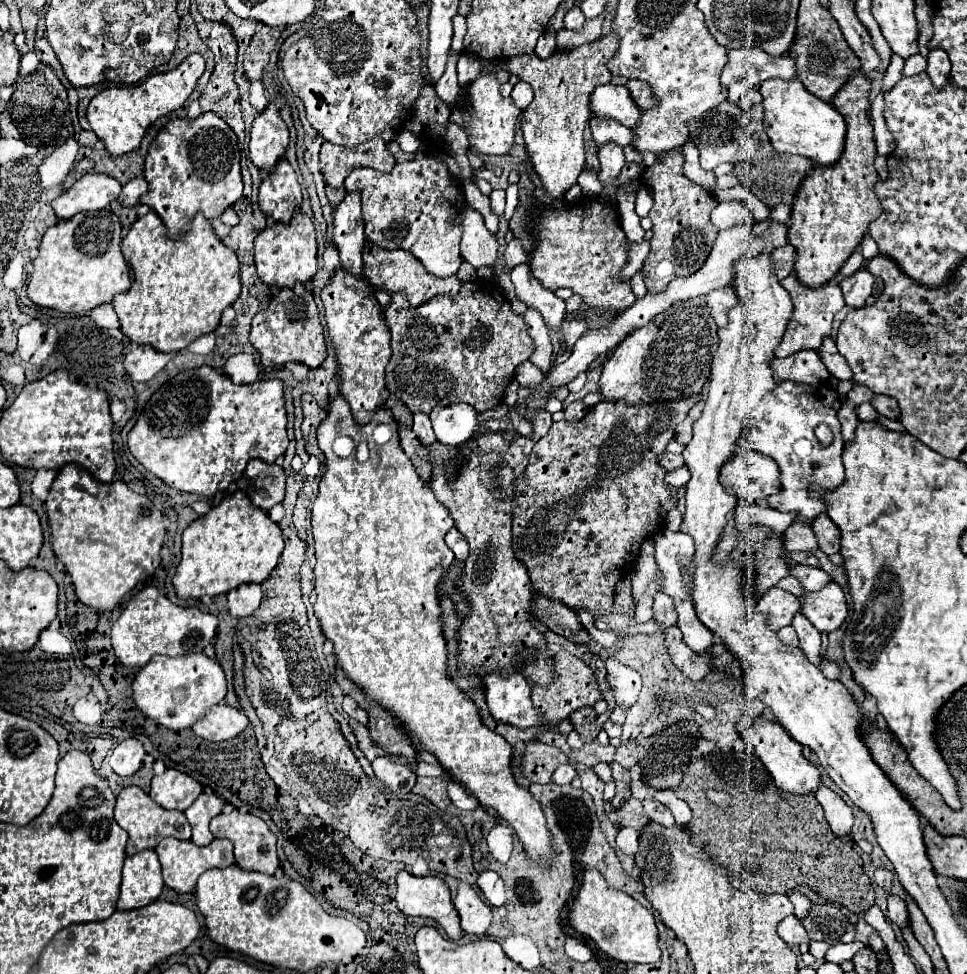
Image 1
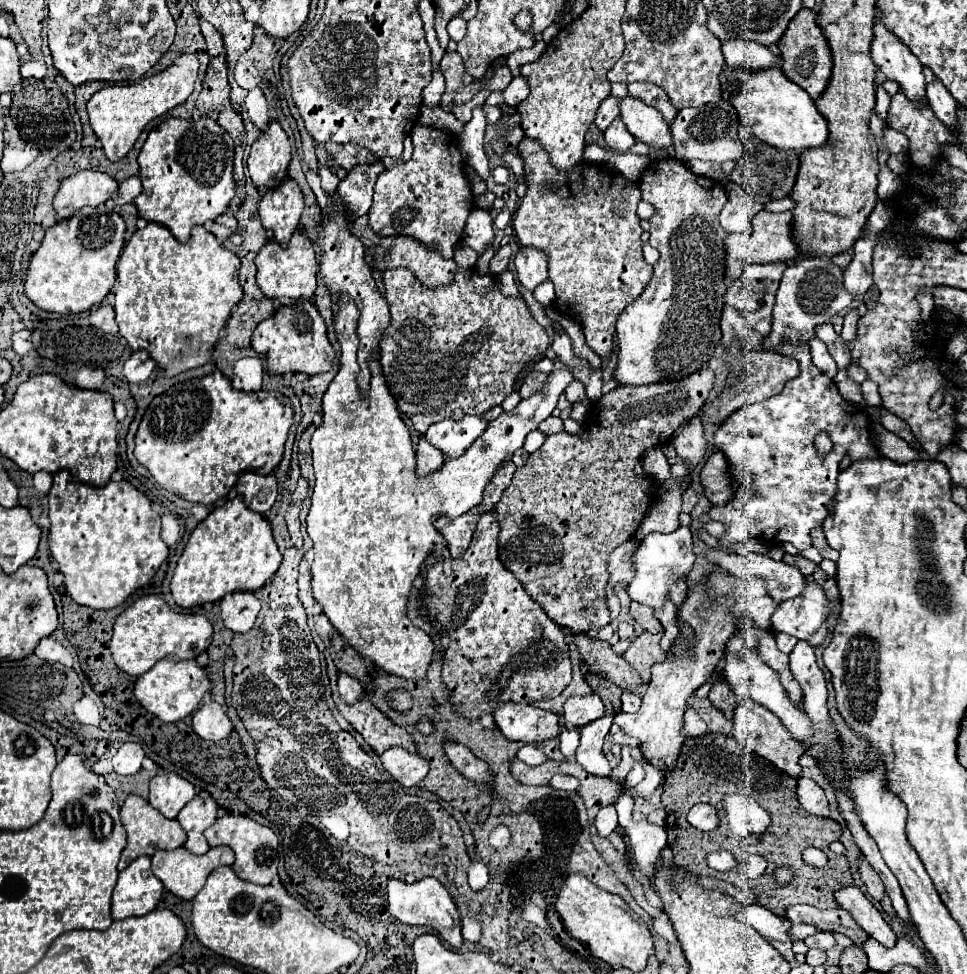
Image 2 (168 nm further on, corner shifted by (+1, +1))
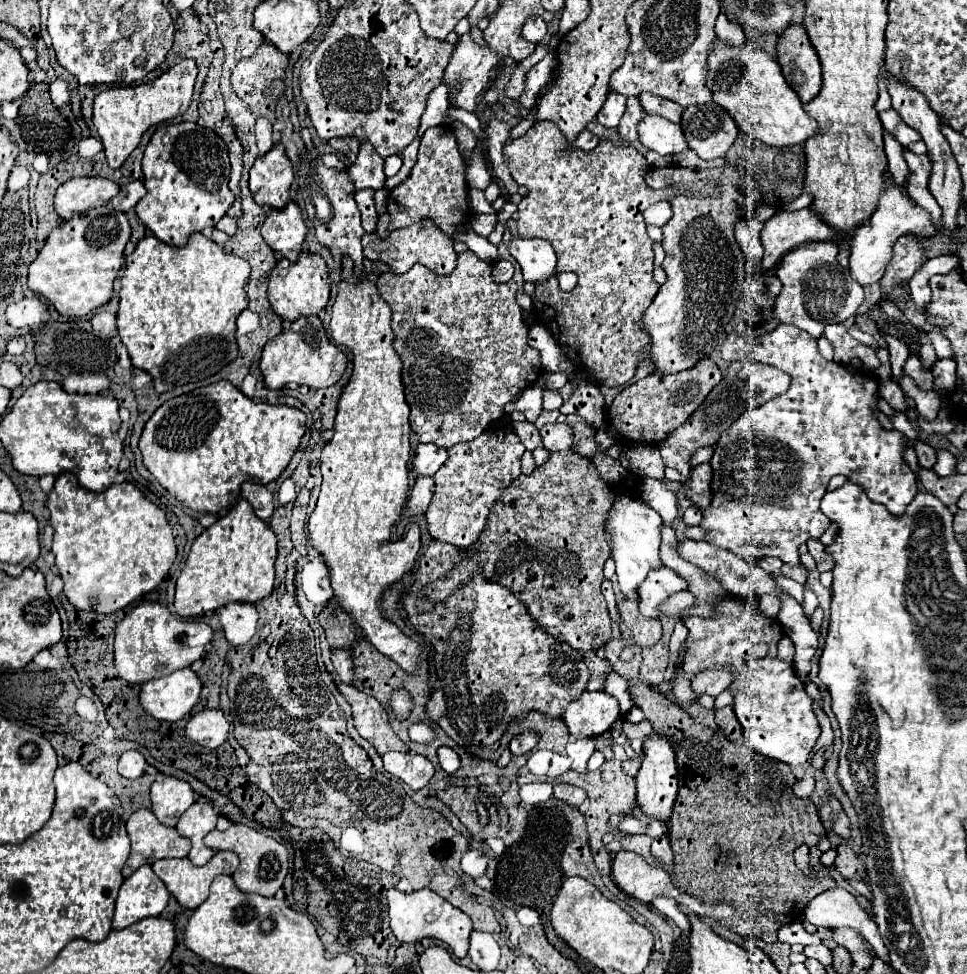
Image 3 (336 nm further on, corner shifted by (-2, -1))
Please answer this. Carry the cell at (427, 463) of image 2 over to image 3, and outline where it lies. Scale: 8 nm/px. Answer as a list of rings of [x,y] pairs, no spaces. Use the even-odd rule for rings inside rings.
[[[417,478],[411,494],[409,494],[409,502],[407,502],[407,508],[405,508],[405,518],[399,522],[399,526],[407,526],[415,516],[419,514],[425,514],[429,502],[431,502],[431,496],[433,496],[433,478]]]

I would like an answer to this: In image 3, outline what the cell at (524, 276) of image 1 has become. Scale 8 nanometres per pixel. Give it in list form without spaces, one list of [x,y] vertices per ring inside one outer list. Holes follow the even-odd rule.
[[[513,234],[509,242],[509,254],[521,264],[523,278],[527,282],[537,284],[541,280],[547,280],[551,274],[555,274],[557,258],[547,240],[521,238]]]

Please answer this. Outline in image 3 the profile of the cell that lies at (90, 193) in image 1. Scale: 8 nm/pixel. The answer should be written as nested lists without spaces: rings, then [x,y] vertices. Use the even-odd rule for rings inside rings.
[[[73,178],[57,188],[55,210],[63,220],[69,220],[75,212],[107,204],[117,192],[119,186],[107,178]]]

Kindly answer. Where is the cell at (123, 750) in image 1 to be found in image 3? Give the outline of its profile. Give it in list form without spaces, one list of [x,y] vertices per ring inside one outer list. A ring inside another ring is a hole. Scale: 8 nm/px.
[[[129,750],[129,752],[123,752],[121,758],[119,758],[119,774],[123,778],[141,778],[143,772],[145,772],[145,758],[141,752],[137,750]]]

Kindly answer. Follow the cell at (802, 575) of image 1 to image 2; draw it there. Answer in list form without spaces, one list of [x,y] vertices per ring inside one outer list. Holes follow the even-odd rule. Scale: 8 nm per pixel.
[[[710,548],[708,560],[720,564],[720,568],[740,578],[748,576],[764,578],[768,594],[776,602],[784,602],[802,594],[808,584],[806,576],[796,566],[790,566],[786,562],[776,562],[760,554],[728,554],[724,550]]]

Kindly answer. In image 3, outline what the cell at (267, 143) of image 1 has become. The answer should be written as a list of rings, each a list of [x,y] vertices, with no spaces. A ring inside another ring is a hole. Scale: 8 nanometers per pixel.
[[[275,144],[265,156],[257,158],[249,172],[249,190],[259,206],[283,210],[289,202],[293,166],[285,156],[283,144]]]

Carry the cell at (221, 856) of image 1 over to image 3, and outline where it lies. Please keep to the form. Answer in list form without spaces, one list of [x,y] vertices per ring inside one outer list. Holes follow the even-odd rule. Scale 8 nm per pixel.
[[[217,852],[205,866],[193,866],[189,858],[157,860],[153,862],[153,872],[165,882],[167,890],[183,908],[195,910],[207,900],[213,878],[233,874],[237,866],[239,858],[233,852]]]

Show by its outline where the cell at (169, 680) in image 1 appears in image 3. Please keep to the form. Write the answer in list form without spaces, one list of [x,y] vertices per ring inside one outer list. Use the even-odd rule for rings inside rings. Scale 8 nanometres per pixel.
[[[191,668],[159,676],[141,686],[141,706],[157,720],[177,722],[199,702],[201,680]]]

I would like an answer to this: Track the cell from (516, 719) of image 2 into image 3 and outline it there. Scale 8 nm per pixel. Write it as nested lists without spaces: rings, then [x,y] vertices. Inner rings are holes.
[[[523,732],[519,736],[515,736],[509,744],[509,750],[513,756],[521,756],[521,754],[529,754],[539,742],[539,736],[535,732]]]

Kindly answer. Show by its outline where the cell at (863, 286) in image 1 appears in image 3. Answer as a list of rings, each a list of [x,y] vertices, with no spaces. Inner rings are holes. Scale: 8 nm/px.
[[[891,180],[891,184],[881,192],[879,204],[877,204],[875,212],[871,214],[871,218],[867,222],[863,222],[861,226],[857,226],[855,232],[853,232],[851,258],[849,258],[851,276],[861,286],[869,286],[869,284],[879,282],[879,278],[885,274],[887,262],[891,262],[893,244],[903,234],[919,234],[919,238],[933,238],[935,236],[935,226],[933,226],[933,220],[931,220],[929,212],[923,210],[921,206],[917,206],[909,198],[909,194],[907,194],[905,188],[903,186],[897,186]]]

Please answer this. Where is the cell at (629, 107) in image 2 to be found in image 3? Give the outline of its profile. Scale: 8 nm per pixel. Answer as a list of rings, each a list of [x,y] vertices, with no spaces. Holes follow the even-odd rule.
[[[647,114],[639,122],[639,140],[645,148],[655,150],[661,156],[679,154],[687,148],[687,142],[679,124],[673,124],[667,118],[659,118],[651,114]]]

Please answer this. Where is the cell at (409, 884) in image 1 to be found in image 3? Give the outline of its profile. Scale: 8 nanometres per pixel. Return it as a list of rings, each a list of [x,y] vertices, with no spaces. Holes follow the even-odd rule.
[[[391,888],[387,890],[387,904],[389,904],[389,926],[399,942],[415,944],[415,942],[421,942],[423,938],[437,938],[445,942],[457,958],[467,956],[469,934],[473,930],[471,918],[459,908],[451,906],[445,898],[441,898],[433,890],[423,888],[411,894],[403,894],[397,888]]]

